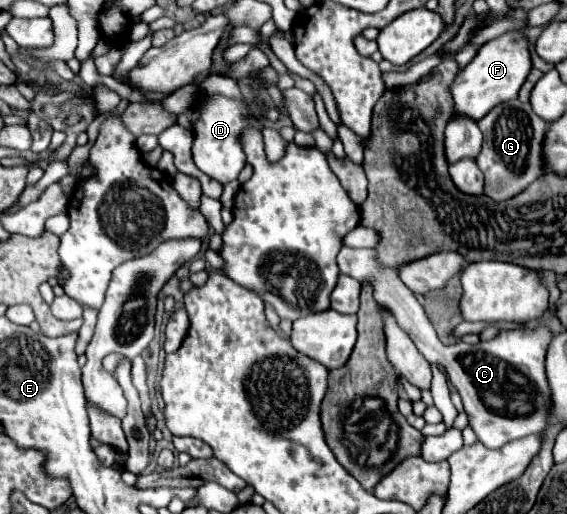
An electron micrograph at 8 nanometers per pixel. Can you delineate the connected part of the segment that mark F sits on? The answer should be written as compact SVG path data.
M509 31L497 39L491 39L479 49L475 59L453 79L451 85L453 117L461 115L473 121L481 121L495 105L517 97L529 71L531 71L531 59L527 39L521 33Z

